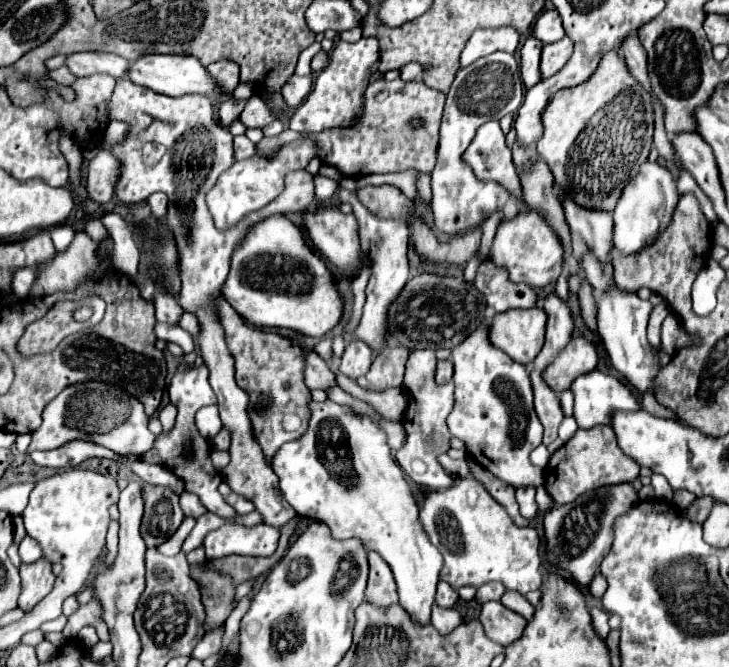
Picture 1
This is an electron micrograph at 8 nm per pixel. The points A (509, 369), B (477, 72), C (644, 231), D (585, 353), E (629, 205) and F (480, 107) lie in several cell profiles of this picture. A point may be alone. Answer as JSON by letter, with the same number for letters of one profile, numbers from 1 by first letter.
{"A":1,"B":2,"C":3,"D":4,"E":3,"F":2}

